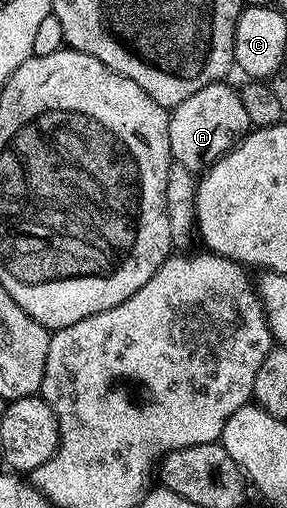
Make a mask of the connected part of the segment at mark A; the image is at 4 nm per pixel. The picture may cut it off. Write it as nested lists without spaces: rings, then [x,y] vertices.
[[[219,82],[204,86],[204,90],[196,90],[189,98],[184,98],[170,112],[168,122],[168,142],[170,143],[170,155],[173,161],[182,163],[187,170],[193,174],[201,173],[203,170],[215,164],[225,152],[229,152],[247,132],[251,131],[250,112],[242,101],[242,96],[234,88],[229,88],[229,83]]]

